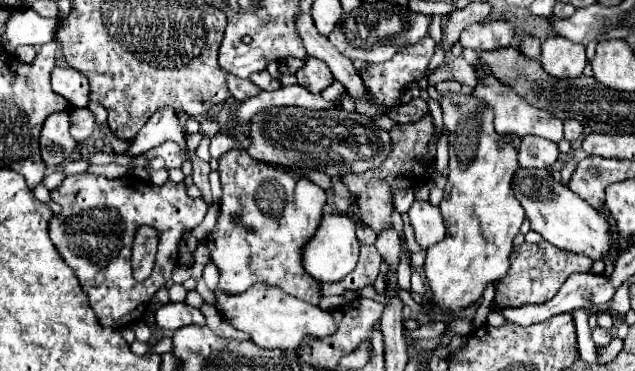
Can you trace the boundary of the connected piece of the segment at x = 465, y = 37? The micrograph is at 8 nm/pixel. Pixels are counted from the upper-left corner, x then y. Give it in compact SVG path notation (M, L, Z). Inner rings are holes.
M478 22L470 24L460 34L460 44L470 50L498 50L510 44L514 24L510 22Z

